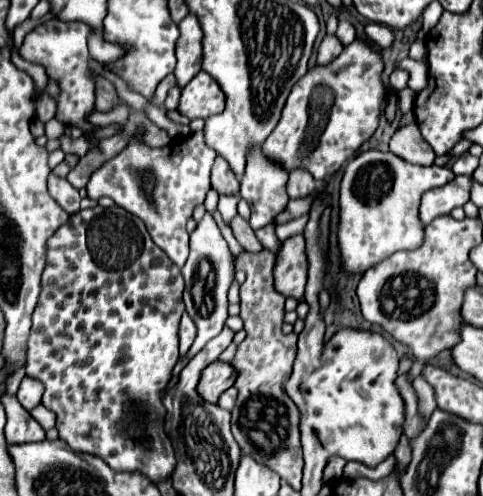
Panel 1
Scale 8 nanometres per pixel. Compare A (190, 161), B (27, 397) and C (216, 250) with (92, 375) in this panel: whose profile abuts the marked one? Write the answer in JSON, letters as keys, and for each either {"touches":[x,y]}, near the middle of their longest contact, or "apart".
{"A":{"touches":[148,232]},"B":{"touches":[40,383]},"C":{"touches":[183,289]}}

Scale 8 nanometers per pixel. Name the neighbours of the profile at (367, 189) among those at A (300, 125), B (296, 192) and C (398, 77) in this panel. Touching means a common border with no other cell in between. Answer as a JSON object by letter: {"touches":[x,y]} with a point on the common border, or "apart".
{"A":{"touches":[349,159]},"B":"apart","C":"apart"}

